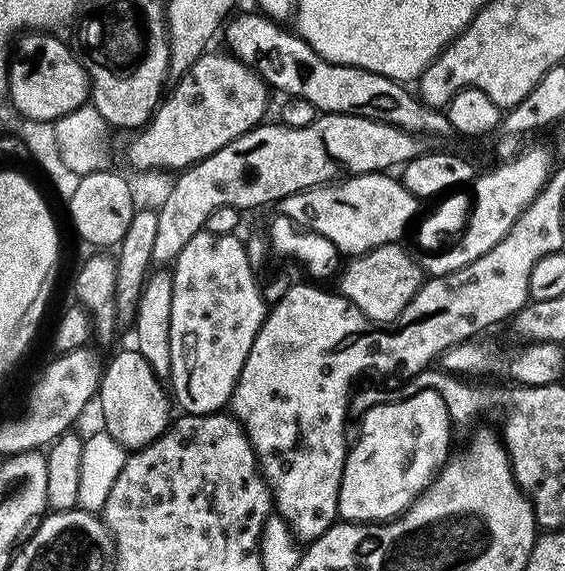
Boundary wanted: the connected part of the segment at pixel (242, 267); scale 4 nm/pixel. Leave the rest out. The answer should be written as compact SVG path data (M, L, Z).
M202 230L197 233L178 253L178 257L171 264L172 288L174 289L174 301L170 305L170 391L174 396L174 403L181 408L179 409L185 415L215 415L221 409L229 406L232 394L236 388L236 382L240 379L242 369L246 365L246 357L252 352L252 346L260 329L264 325L266 318L266 300L262 294L261 284L256 284L256 275L254 264L248 260L248 248L245 240L236 239L235 234L215 235L214 233Z

